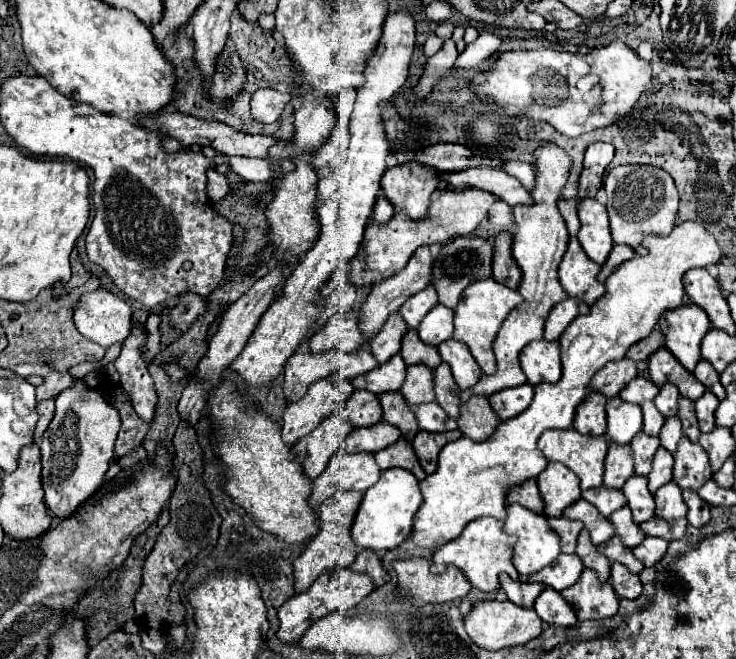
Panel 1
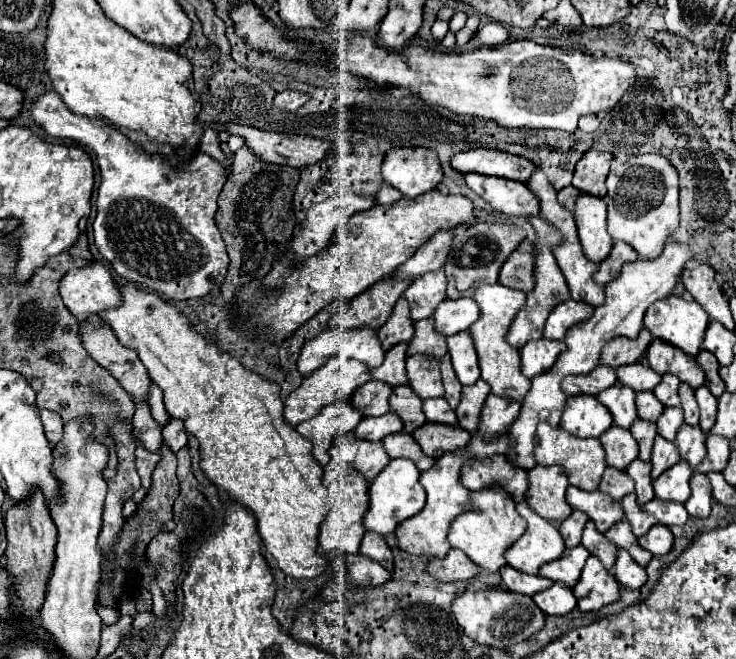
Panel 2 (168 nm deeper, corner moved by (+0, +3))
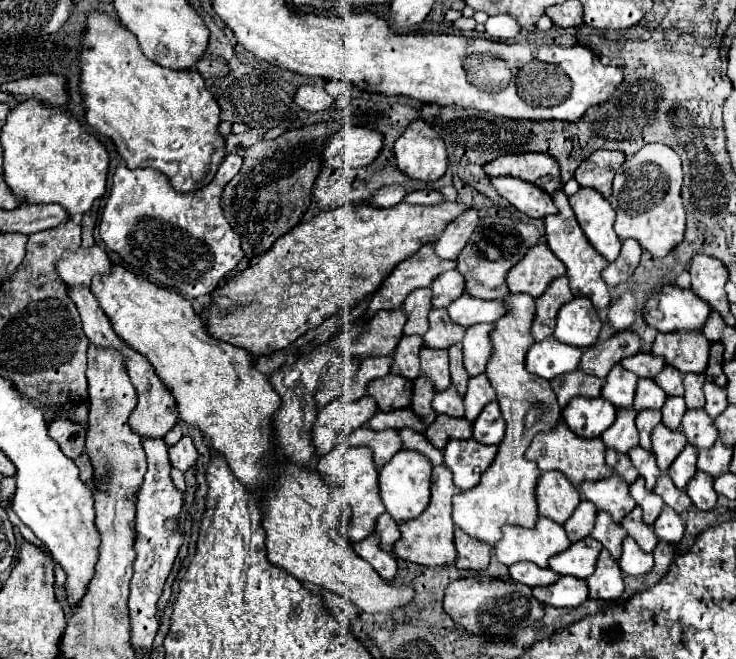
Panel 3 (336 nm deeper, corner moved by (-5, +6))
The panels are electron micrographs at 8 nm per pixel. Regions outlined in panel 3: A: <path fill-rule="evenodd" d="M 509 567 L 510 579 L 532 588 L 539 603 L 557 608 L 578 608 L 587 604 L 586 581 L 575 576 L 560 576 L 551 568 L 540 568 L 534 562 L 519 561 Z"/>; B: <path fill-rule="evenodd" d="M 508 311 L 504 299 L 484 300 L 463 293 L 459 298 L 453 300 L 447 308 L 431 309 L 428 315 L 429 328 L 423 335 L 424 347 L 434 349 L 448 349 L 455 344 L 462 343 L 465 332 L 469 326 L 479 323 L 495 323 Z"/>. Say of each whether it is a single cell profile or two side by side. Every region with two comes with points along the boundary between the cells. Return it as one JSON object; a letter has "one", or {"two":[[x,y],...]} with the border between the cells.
{"A":{"two":[[561,577],[552,583],[539,585],[532,589]]},"B":{"two":[[447,308],[448,315],[456,323],[467,327]]}}

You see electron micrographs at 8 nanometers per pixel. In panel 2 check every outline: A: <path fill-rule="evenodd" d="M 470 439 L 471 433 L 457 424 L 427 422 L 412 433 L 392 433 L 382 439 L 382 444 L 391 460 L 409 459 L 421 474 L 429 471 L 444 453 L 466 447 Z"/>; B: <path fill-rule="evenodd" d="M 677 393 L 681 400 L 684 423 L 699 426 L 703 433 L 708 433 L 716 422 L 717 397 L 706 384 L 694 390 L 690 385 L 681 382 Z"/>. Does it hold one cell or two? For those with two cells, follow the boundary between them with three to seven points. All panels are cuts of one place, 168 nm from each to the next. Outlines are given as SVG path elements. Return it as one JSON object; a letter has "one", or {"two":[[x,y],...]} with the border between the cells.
{"A":{"two":[[411,433],[411,436],[421,450],[434,460]]},"B":{"two":[[695,390],[694,398],[698,408],[699,425]]}}

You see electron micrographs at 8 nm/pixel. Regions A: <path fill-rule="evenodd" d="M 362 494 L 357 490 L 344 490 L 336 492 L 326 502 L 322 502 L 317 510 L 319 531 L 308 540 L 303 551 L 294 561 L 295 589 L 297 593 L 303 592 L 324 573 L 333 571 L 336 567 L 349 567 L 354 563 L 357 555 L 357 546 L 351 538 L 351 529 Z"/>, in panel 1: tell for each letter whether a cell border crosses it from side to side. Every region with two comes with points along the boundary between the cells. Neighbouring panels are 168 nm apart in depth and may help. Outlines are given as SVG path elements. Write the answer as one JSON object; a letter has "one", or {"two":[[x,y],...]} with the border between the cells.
{"A":"one"}

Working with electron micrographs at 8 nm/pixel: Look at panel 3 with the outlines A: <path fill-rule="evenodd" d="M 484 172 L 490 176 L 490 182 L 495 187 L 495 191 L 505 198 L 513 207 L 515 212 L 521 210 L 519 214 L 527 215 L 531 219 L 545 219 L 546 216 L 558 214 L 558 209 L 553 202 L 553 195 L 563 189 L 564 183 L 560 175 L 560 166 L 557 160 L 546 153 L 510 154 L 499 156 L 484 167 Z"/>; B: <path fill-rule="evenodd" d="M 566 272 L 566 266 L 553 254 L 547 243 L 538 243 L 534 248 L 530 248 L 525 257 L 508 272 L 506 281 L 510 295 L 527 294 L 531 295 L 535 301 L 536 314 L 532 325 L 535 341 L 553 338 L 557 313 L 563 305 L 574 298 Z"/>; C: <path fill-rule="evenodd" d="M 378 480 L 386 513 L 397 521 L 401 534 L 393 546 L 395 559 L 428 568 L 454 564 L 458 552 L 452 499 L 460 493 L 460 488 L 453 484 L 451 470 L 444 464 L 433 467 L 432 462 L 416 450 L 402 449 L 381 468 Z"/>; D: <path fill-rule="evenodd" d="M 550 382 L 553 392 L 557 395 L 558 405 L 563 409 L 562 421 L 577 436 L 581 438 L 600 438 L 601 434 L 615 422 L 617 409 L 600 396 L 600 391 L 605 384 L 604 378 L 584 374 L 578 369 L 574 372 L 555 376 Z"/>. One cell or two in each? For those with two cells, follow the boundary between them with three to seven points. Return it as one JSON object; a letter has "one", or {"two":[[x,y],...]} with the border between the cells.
{"A":{"two":[[490,177],[512,175],[515,178],[534,183],[551,196]]},"B":{"two":[[565,276],[557,277],[534,299]]},"C":{"two":[[433,467],[428,504],[416,517],[402,520],[398,523]]},"D":{"two":[[599,396],[594,394],[587,397],[575,396],[564,409]]}}

